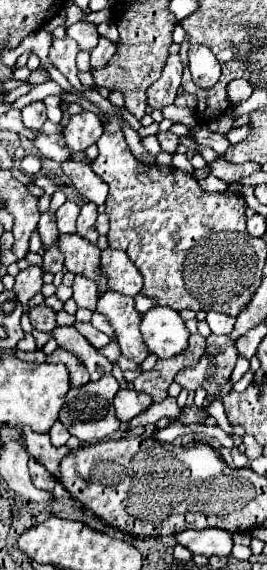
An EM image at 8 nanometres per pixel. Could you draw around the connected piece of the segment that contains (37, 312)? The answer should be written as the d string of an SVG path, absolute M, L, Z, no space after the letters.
M46 304L30 308L28 316L30 316L30 324L32 324L34 330L50 332L56 326L56 312L50 306L46 306Z

